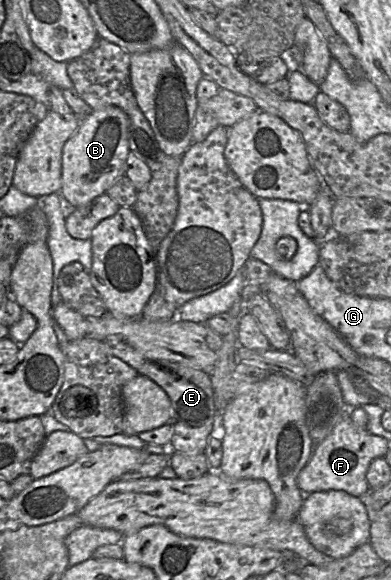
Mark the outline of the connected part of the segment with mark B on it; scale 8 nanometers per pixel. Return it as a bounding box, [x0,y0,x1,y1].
[59,105,130,208]

